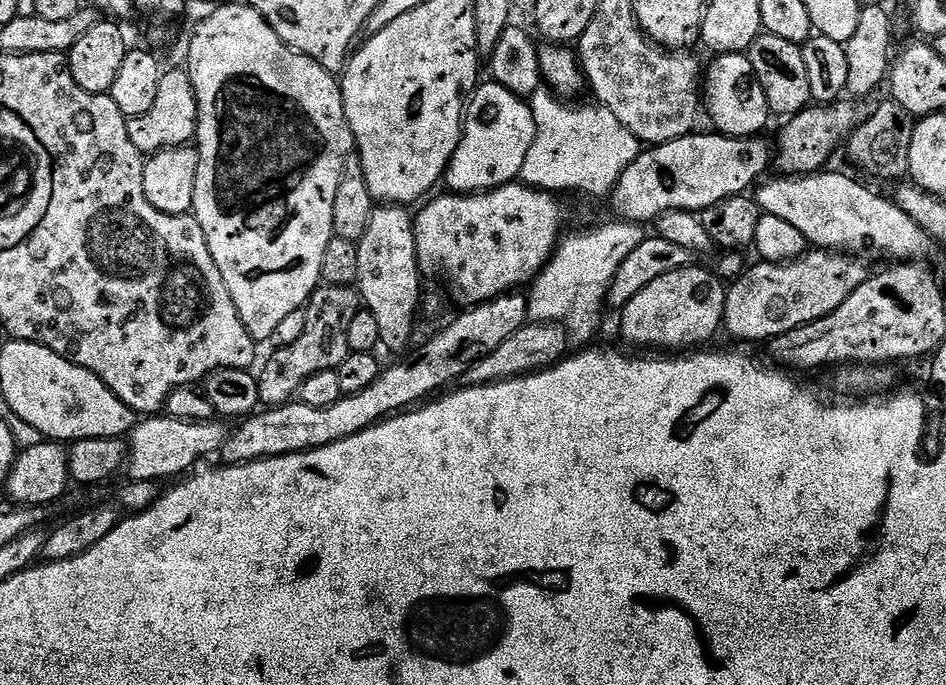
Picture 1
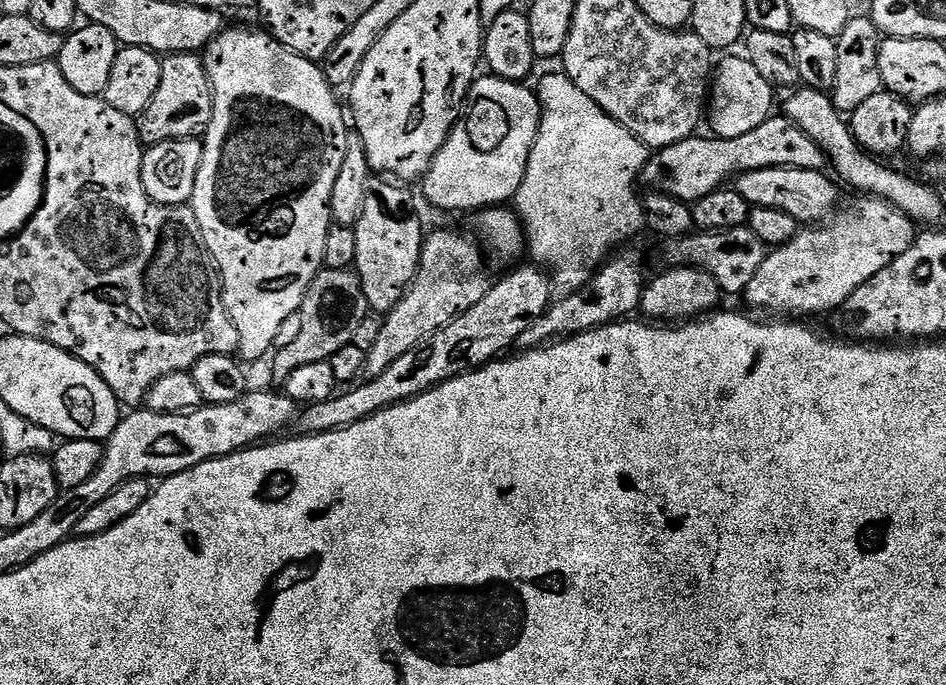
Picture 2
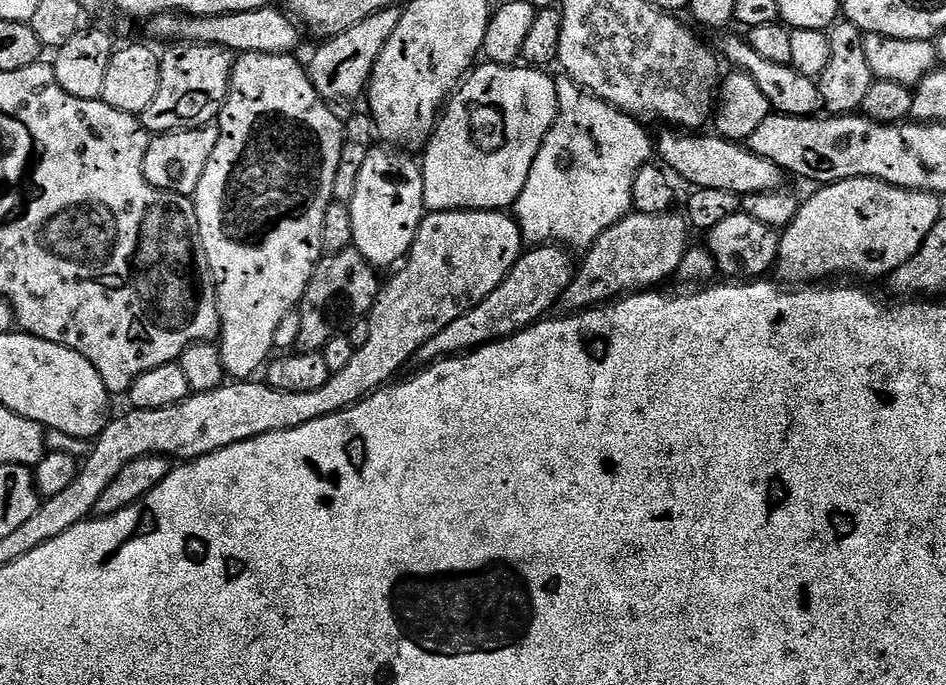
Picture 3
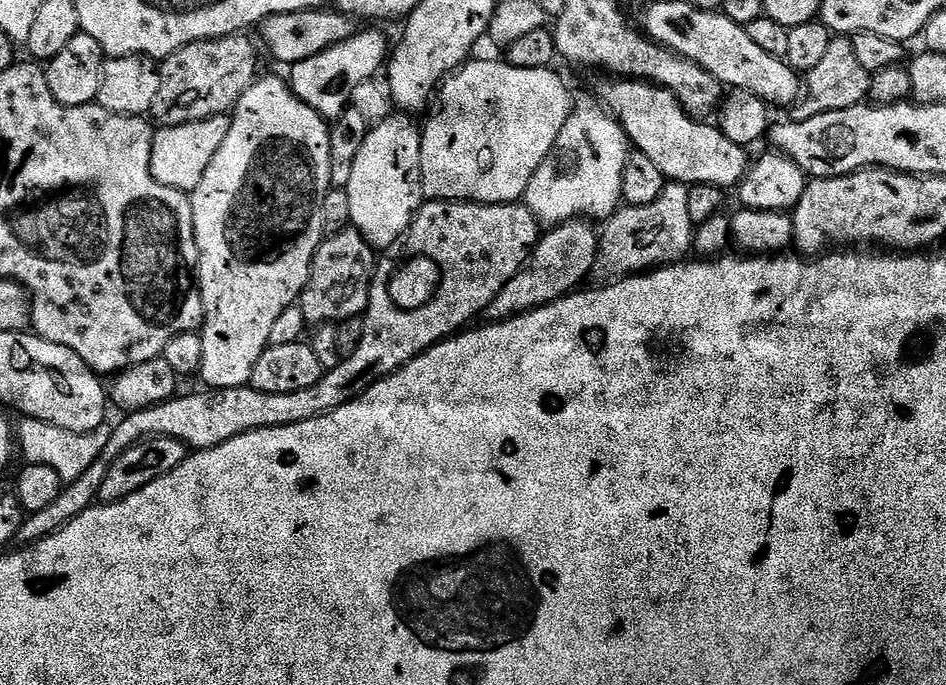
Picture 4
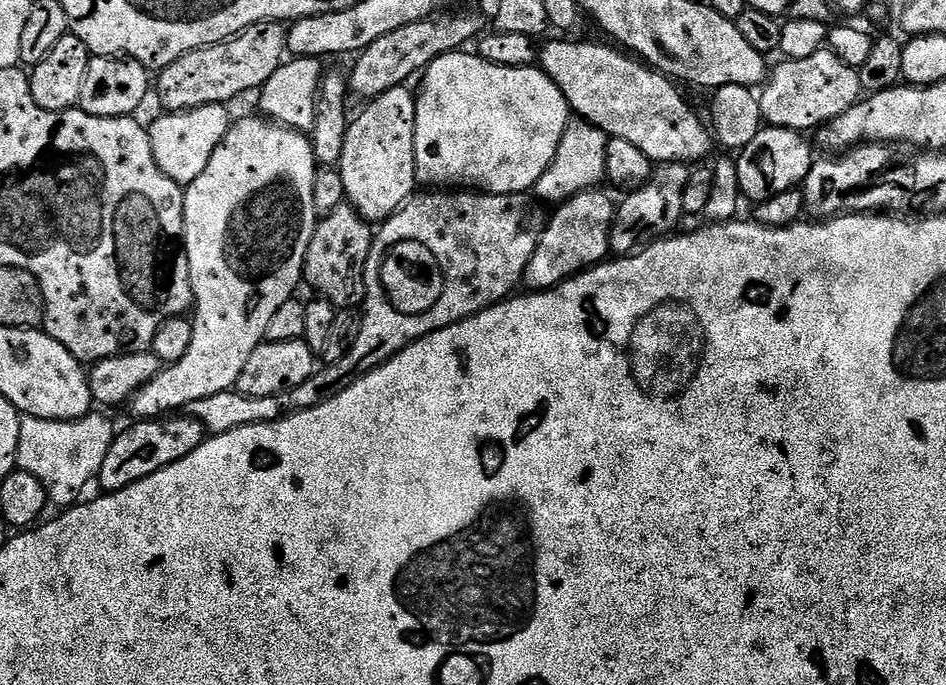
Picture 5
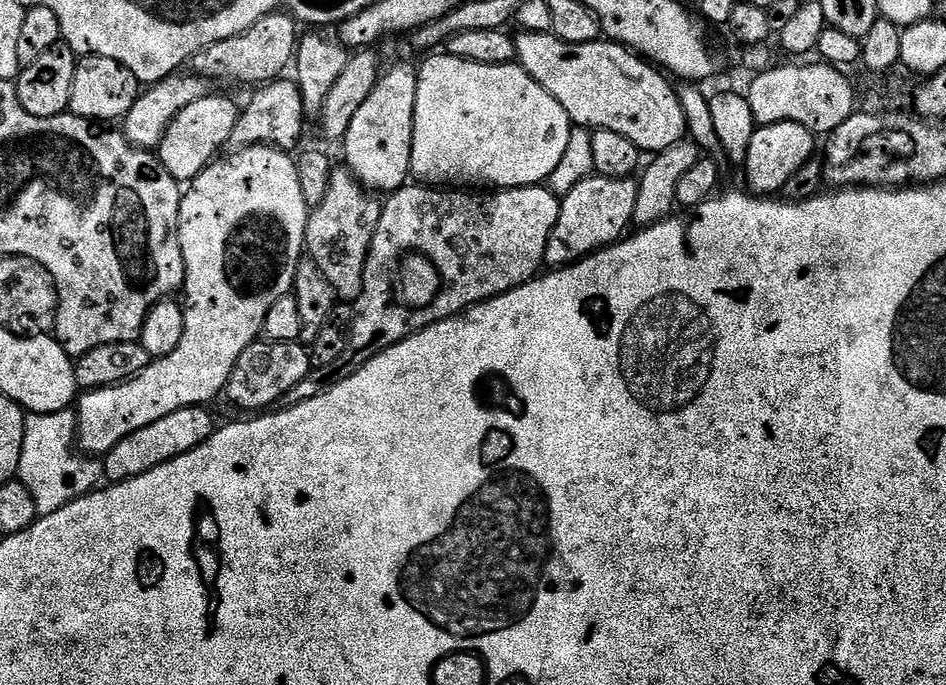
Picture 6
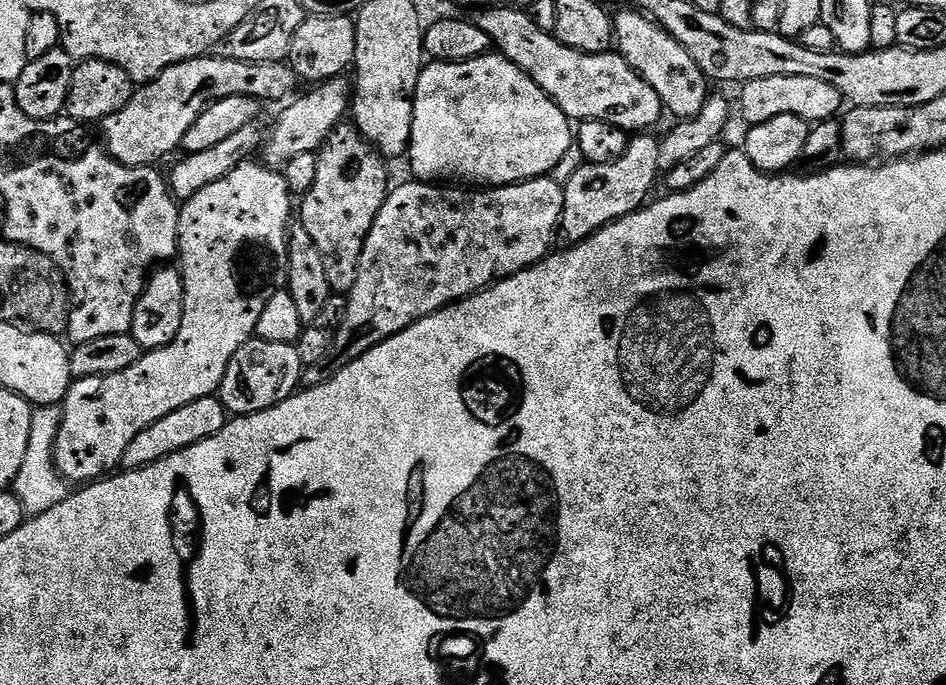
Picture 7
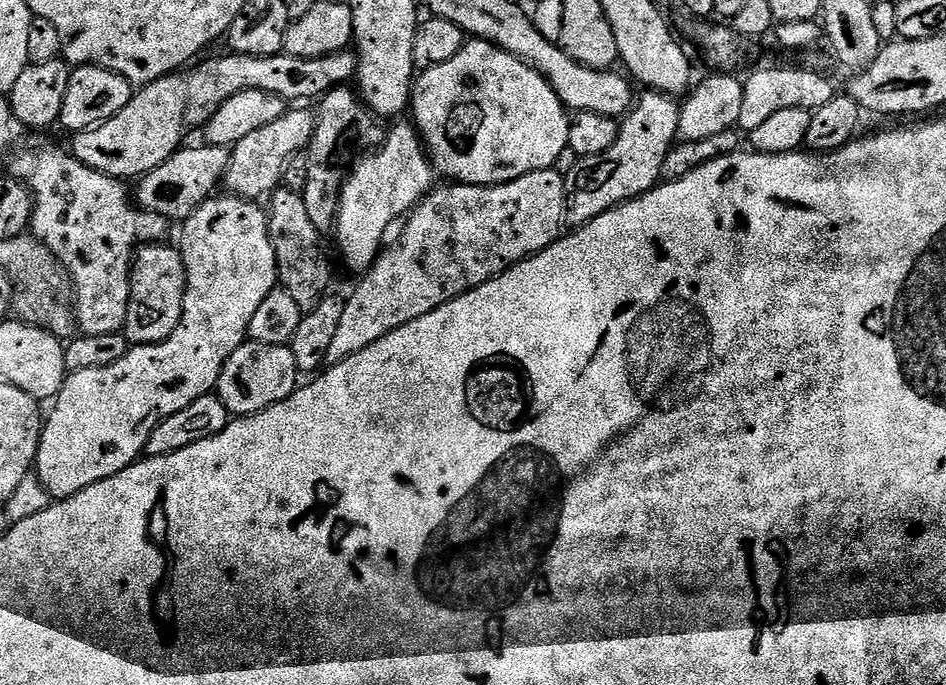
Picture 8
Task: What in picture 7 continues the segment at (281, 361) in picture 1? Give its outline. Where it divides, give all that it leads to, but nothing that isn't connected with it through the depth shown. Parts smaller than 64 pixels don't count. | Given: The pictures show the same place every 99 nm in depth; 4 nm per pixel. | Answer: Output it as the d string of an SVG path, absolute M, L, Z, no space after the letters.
M341 123L316 153L318 174L314 186L298 204L299 227L310 234L310 242L318 249L326 278L333 293L351 292L358 282L358 266L366 246L366 238L374 226L390 191L385 157L351 123Z

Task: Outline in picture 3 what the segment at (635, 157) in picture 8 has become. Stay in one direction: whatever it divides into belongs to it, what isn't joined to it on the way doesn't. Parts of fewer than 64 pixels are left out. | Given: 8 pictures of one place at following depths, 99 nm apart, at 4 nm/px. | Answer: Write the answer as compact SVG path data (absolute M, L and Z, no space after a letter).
M559 244L529 247L510 270L510 274L506 274L506 278L502 278L502 282L498 282L497 288L492 293L486 294L486 298L482 298L482 302L478 302L478 306L474 306L466 314L462 314L462 318L454 318L454 322L450 322L450 326L446 326L446 330L434 334L434 338L430 338L430 342L426 342L426 346L418 349L414 357L415 363L427 366L450 356L462 356L465 352L473 352L474 349L481 348L484 344L505 340L507 336L518 334L524 328L530 328L533 324L545 319L551 313L548 311L559 305L560 297L564 295L566 286L570 286L570 282L576 276L578 264L575 259L572 261L572 256L573 253L569 249Z

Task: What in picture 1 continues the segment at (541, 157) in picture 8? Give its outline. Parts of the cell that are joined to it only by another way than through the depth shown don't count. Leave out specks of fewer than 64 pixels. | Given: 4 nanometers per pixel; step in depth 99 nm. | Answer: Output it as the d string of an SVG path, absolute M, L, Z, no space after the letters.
M481 83L476 91L471 93L464 118L464 135L460 138L456 153L452 155L452 161L448 163L446 184L449 184L452 187L449 189L456 194L487 192L501 188L503 184L513 183L519 177L522 162L526 162L526 154L530 154L530 146L534 146L536 123L531 103L527 99L515 96L498 83L487 83Z

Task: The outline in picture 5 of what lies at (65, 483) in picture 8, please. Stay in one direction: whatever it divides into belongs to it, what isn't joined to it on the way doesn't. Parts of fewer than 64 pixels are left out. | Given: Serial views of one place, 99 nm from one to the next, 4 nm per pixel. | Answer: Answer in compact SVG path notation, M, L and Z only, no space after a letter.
M255 115L248 116L245 120L238 121L237 124L235 121L229 127L224 143L218 146L218 150L214 150L214 158L210 158L210 162L206 162L206 170L202 170L202 174L198 178L194 178L194 182L184 188L184 249L190 266L194 313L196 312L196 316L191 317L190 350L186 350L186 354L182 354L182 358L178 362L161 367L160 373L141 392L132 397L130 408L137 412L137 417L164 418L177 410L187 409L194 402L198 402L198 398L210 398L210 394L233 391L242 374L242 369L246 366L246 361L250 359L250 354L254 354L254 350L259 344L265 343L264 335L270 327L274 313L278 311L278 306L282 306L282 302L293 299L297 295L296 287L301 287L304 278L306 250L310 246L310 238L314 238L314 230L318 223L318 217L314 210L314 178L318 171L316 155L312 149L312 141L305 133L285 128L284 125L277 124L263 115Z

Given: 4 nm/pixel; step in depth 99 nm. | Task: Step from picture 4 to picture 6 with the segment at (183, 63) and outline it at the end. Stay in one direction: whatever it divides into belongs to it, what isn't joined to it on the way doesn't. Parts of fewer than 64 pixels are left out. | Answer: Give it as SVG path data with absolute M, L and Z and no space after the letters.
M281 10L263 16L250 30L238 34L234 38L226 38L197 56L192 57L190 68L195 75L204 77L209 82L229 80L232 84L252 84L263 86L289 71L296 55L298 43L298 24L289 13Z

